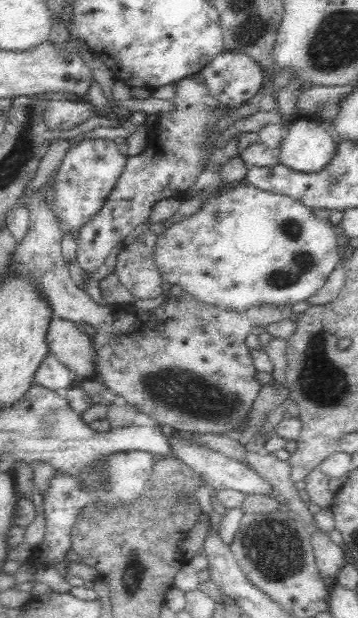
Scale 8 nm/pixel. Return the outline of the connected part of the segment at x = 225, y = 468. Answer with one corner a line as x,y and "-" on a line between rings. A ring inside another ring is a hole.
173,436
170,439
170,455
180,459
185,465
194,469
211,489
232,489
240,491
243,495
267,495
272,497
272,483
265,477
261,477
258,472
247,468
246,464
236,459
227,457
214,449
209,449
201,444
193,444
189,440
183,440
181,436

